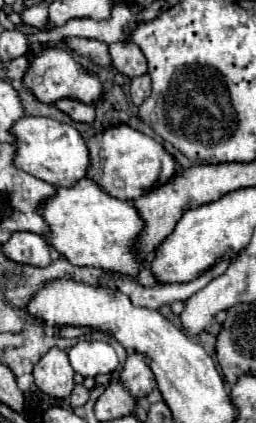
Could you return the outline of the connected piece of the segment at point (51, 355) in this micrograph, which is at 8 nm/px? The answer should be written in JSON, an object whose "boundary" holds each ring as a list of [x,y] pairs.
{"boundary":[[[53,347],[39,359],[39,363],[33,369],[35,385],[39,391],[57,397],[67,399],[73,391],[73,367],[67,359],[67,353]]]}

